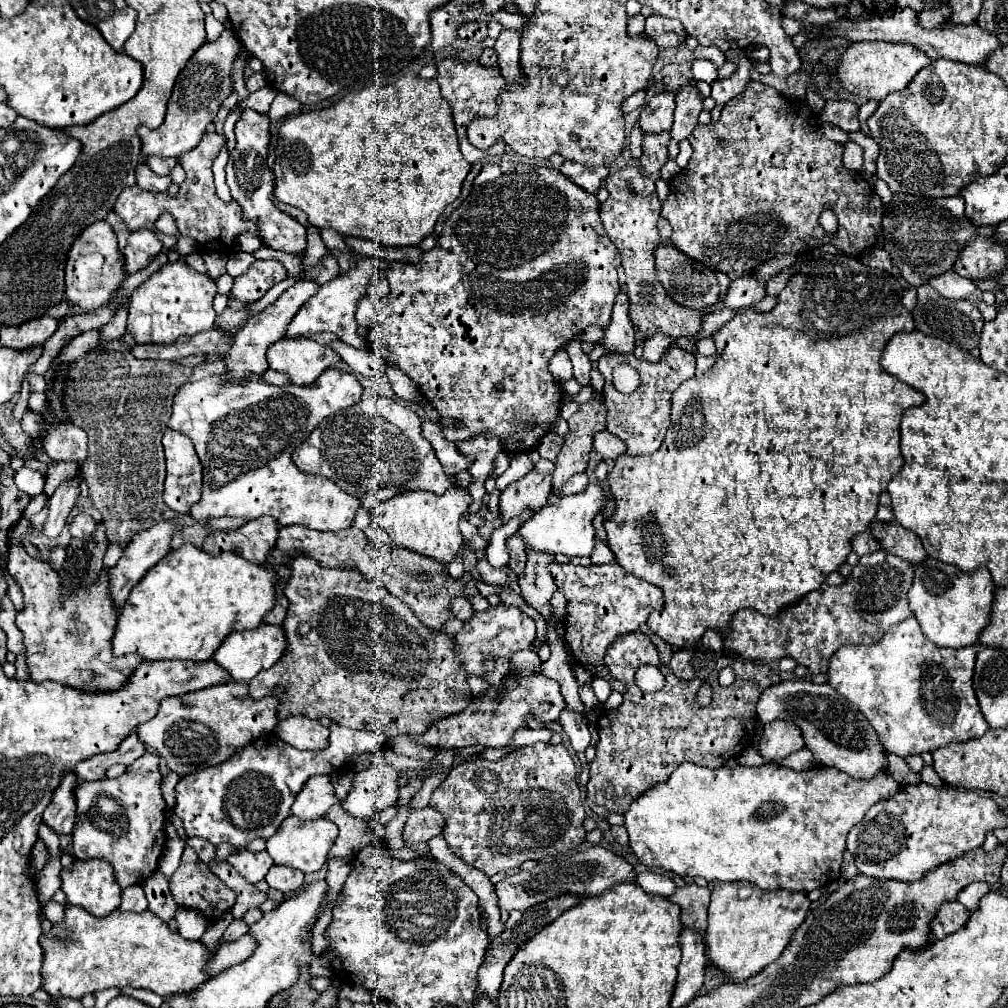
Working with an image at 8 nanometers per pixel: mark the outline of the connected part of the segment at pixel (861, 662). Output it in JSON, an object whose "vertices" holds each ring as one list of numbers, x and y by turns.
{"vertices":[[914,617,890,627,890,631,874,645,844,645,842,649,838,649,832,657,830,657,830,665,828,665,828,683,842,695,846,697,852,705,856,705,860,709,860,713,868,719,868,723,876,729,878,733,878,739,880,743,884,745,886,751,890,753,896,753,898,757,908,757,908,755,920,755,924,751,934,751,938,747,944,747,948,743,954,743,954,741,968,741,968,739,978,739,982,737,986,731,988,731,988,725,978,709,978,701,976,701,976,695,974,695,974,689,972,689,972,673,974,673,974,661,976,661,976,647,974,645,968,645,968,647,962,647,962,649,942,649,934,643,930,643,930,639,924,637,918,621]]}

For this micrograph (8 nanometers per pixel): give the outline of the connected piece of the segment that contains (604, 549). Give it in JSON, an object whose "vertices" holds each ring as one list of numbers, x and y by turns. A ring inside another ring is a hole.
{"vertices":[[598,541,598,543,596,543,596,549,594,549,594,553,590,555,590,559,592,559,592,563,594,563,594,565,612,563,612,561,614,561,614,553,610,551,610,547,608,547,606,543]]}

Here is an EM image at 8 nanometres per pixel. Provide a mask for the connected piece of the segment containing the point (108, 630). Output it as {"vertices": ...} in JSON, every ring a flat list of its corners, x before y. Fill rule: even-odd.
{"vertices":[[16,543,8,553,8,573,24,595,24,609,16,615,16,627,24,635,28,671,34,683,50,679,86,693,110,693,122,689,136,667,144,663,138,655,116,657,112,653,112,637,120,609,110,601,108,569,100,571,96,583,64,597,60,575,46,561,36,561,26,555,24,547]]}

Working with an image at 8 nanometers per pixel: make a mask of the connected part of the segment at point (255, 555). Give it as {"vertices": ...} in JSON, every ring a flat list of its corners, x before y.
{"vertices":[[260,517,248,521,234,531,216,531,206,537,204,549,210,555,222,551,234,551,252,563,264,563,268,551,274,547,278,537,278,521,274,517]]}

